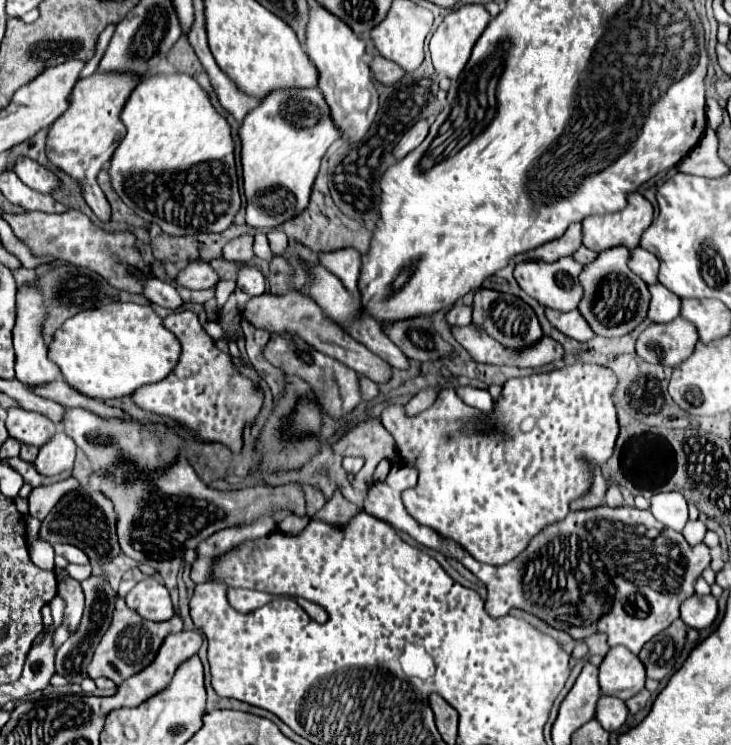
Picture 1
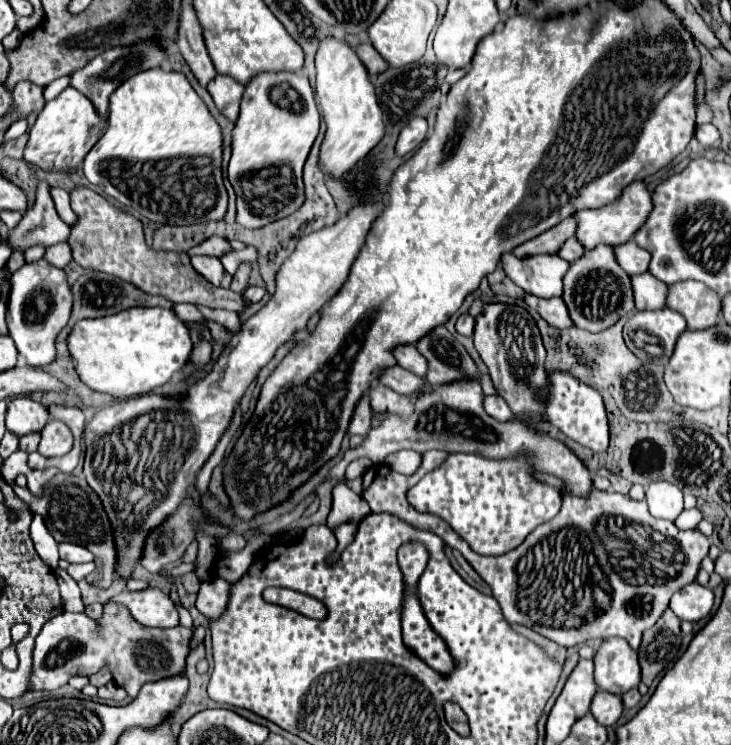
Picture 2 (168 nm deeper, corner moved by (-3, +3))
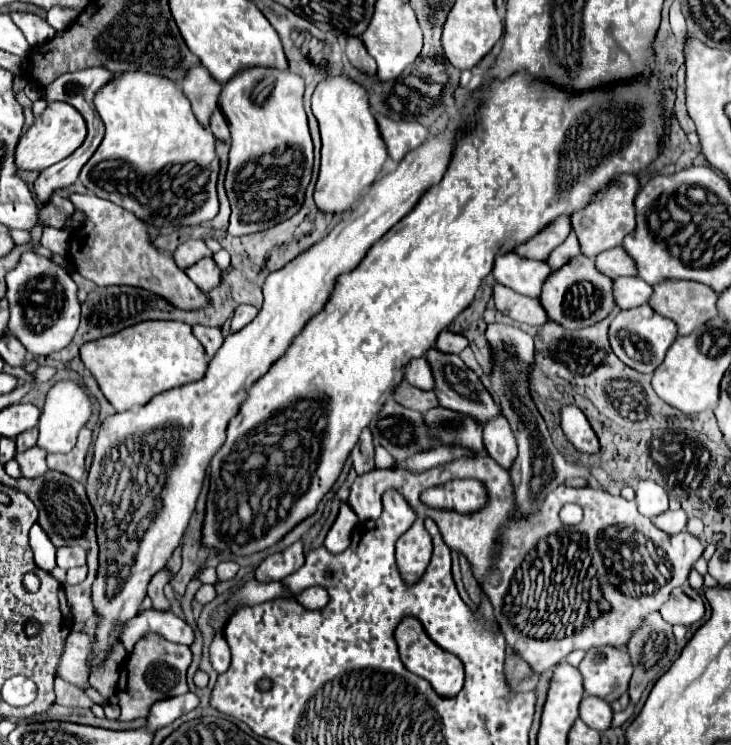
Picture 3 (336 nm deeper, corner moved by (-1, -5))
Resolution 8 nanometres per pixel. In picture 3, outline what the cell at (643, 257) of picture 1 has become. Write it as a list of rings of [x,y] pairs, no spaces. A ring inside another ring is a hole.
[[[623,246],[611,248],[607,252],[601,252],[595,258],[595,264],[599,264],[599,270],[607,274],[609,278],[621,278],[621,276],[637,276],[637,264],[635,260],[625,252]]]

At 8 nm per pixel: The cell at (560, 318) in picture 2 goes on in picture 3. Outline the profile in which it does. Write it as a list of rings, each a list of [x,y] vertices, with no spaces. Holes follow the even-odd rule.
[[[495,284],[493,298],[495,298],[497,310],[501,310],[503,314],[511,316],[517,322],[523,322],[523,324],[529,324],[529,326],[541,326],[549,320],[549,316],[547,316],[545,308],[541,306],[539,300],[517,294],[517,292],[509,290],[507,286]]]

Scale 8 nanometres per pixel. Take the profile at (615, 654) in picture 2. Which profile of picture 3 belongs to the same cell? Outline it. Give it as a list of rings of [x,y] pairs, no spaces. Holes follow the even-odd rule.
[[[599,646],[587,650],[585,658],[579,664],[583,672],[585,694],[599,696],[609,704],[623,696],[631,680],[631,660],[625,648]]]

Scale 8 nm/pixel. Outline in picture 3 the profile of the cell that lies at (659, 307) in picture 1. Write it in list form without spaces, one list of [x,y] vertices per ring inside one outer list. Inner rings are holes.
[[[637,276],[635,278],[619,278],[619,280],[613,280],[613,284],[615,284],[617,306],[623,310],[637,308],[639,304],[647,304],[647,300],[653,294],[653,288],[647,282],[639,280]]]

